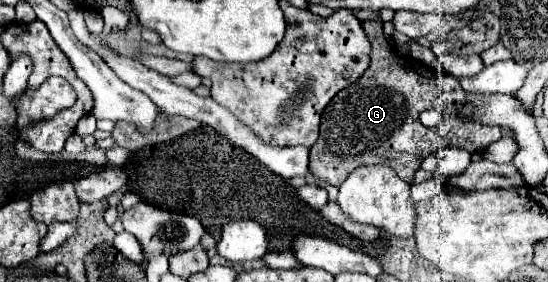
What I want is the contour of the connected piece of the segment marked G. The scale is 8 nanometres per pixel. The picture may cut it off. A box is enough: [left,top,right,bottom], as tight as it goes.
[309,21,503,185]

